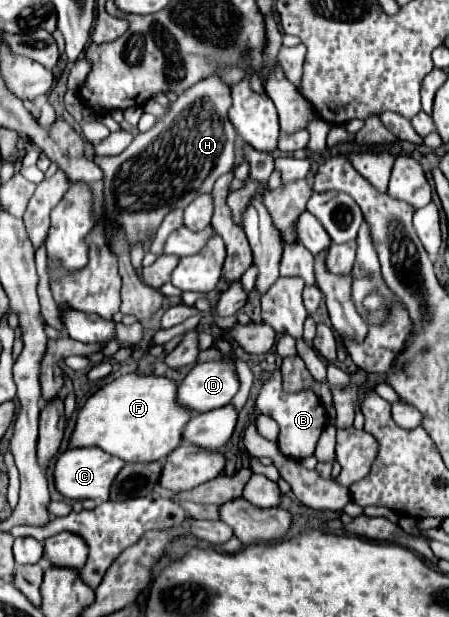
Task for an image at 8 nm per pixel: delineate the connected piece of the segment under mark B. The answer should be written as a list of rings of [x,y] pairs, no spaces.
[[[276,366],[270,372],[268,382],[262,384],[262,390],[258,394],[256,400],[256,408],[274,418],[280,426],[280,434],[278,434],[278,448],[282,450],[282,454],[286,458],[294,458],[294,460],[302,460],[314,454],[316,442],[320,438],[320,434],[326,430],[326,408],[322,406],[322,402],[318,400],[318,396],[312,390],[302,390],[296,394],[288,394],[282,390],[282,374],[280,368]]]

